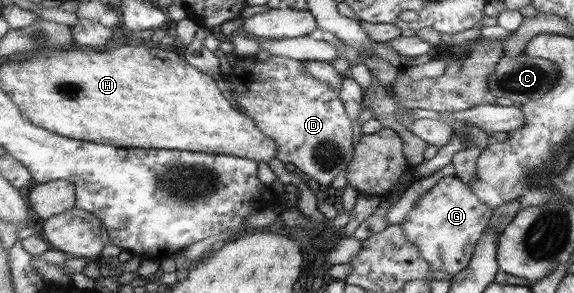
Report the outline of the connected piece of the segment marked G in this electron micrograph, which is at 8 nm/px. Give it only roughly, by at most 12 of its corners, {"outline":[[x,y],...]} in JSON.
{"outline":[[457,176],[401,225],[432,271],[471,264],[495,209]]}

